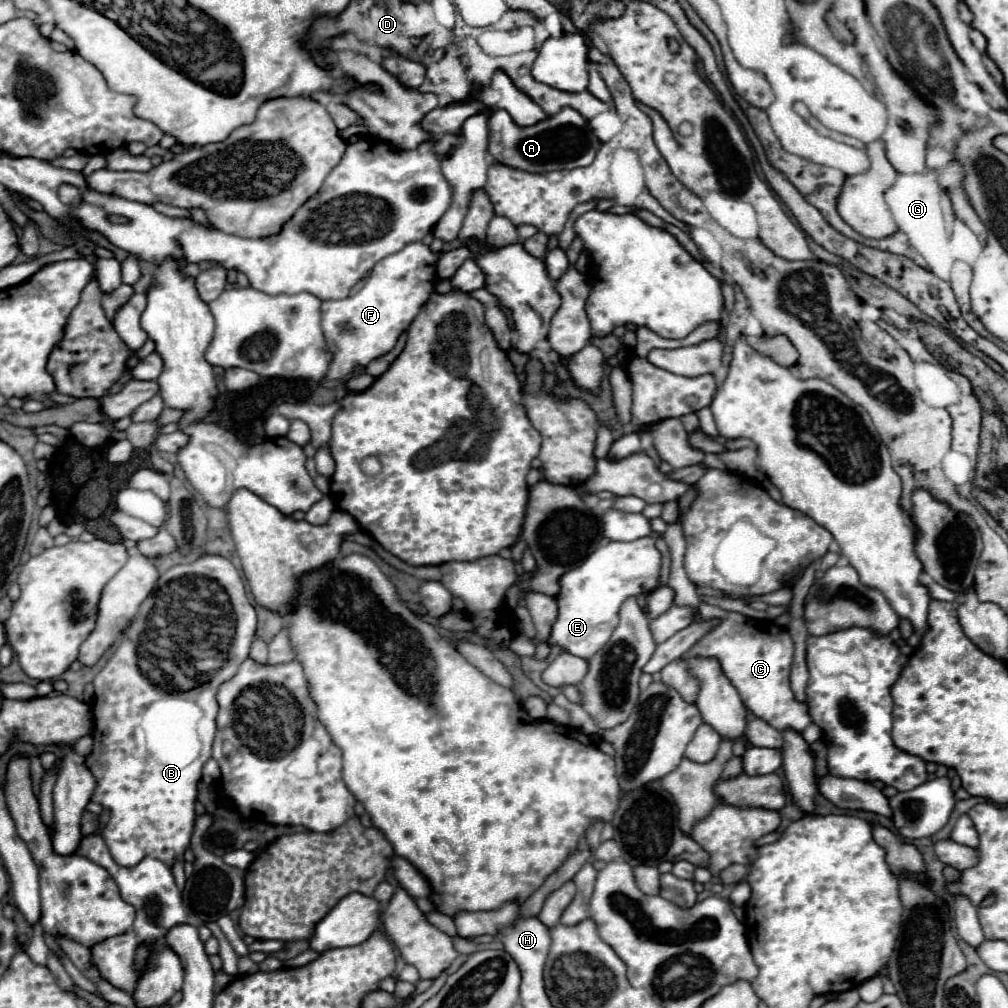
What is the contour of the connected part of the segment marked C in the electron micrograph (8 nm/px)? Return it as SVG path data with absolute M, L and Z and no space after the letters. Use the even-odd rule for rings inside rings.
M679 522L671 524L667 528L667 532L663 534L663 538L665 538L665 542L669 546L669 554L671 554L671 580L667 586L671 586L671 590L675 590L673 604L695 606L695 610L699 610L699 614L695 614L695 622L705 622L707 618L715 618L717 626L715 626L715 630L709 630L695 646L691 646L691 650L687 650L687 654L683 654L683 658L677 658L675 662L667 664L661 670L661 682L667 686L675 686L675 690L679 690L679 694L683 694L685 702L695 702L695 694L699 694L699 682L695 682L695 678L691 678L691 672L687 670L687 658L719 658L723 672L727 674L727 678L731 678L731 684L739 690L739 696L741 696L745 708L751 710L751 714L755 714L757 718L763 718L765 722L771 722L771 726L775 726L775 730L779 730L779 732L783 732L783 730L803 732L811 724L811 718L807 714L807 706L797 702L789 688L789 672L791 672L791 662L793 662L793 654L795 654L795 644L793 644L787 628L777 626L771 620L745 618L743 614L729 612L719 606L701 602L697 598L695 586L691 584L691 580L685 576L685 570L683 570L685 538L681 532L681 524Z

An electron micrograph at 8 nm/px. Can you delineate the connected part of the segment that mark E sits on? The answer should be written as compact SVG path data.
M651 536L639 538L635 542L609 542L605 546L596 548L591 556L585 558L583 564L579 564L575 570L569 570L567 574L563 574L563 578L559 578L559 594L555 596L559 614L557 614L557 620L553 622L551 632L545 642L549 646L559 646L561 652L567 650L567 654L575 654L583 660L591 660L591 654L595 654L595 650L599 650L599 646L603 646L603 642L607 642L607 638L611 638L615 626L619 624L621 602L629 596L637 596L641 592L645 592L645 594L653 592L657 588L659 568L661 568L661 554L655 548L655 540Z

